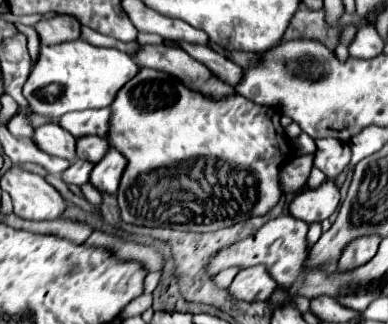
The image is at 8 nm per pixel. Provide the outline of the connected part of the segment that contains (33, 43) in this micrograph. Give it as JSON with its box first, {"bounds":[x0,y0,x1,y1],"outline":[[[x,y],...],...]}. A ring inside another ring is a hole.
{"bounds":[18,25,40,61],"outline":[[[18,25],[18,31],[22,31],[24,35],[28,35],[28,51],[30,51],[30,55],[32,55],[32,61],[36,61],[36,57],[38,57],[38,47],[40,47],[40,39],[38,39],[34,27]]]}

